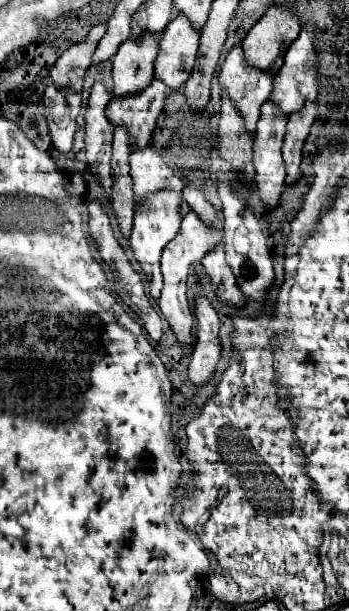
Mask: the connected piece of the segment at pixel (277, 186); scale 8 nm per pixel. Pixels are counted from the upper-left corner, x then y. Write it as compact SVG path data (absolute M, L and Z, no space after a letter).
M271 102L263 104L261 118L257 122L257 134L253 144L255 184L267 208L279 204L285 182L285 166L281 158L281 144L285 136L287 118Z

